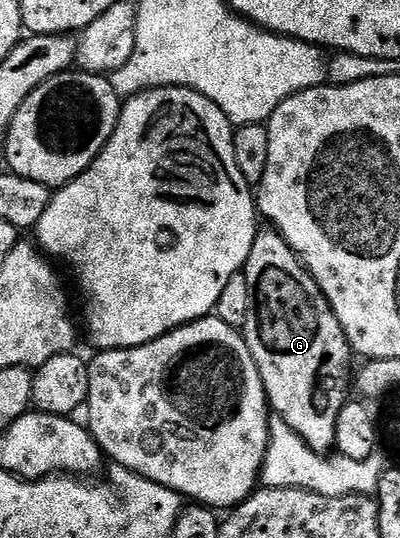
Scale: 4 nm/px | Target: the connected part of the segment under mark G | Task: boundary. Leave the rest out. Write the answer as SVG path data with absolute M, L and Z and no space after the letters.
M259 231L244 275L248 282L246 345L260 370L273 415L296 430L312 450L329 453L338 438L342 408L348 403L346 384L348 388L352 380L348 338L328 298L280 233Z

